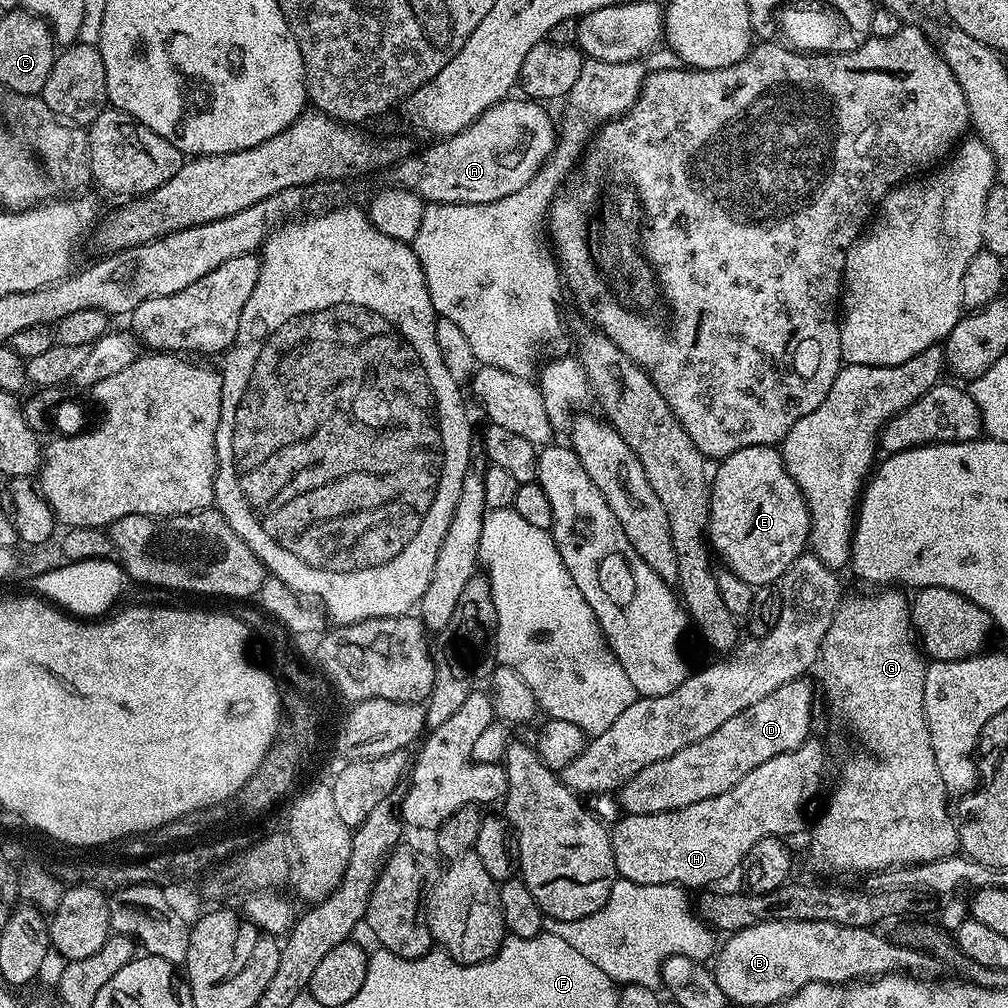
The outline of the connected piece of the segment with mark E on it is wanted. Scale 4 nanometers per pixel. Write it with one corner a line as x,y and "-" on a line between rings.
763,444
750,446
725,456
715,465
710,480
707,539
715,555
724,559
723,567
738,574
742,582
753,586
772,586
785,570
800,556
805,555
812,534
812,519
800,487
784,468
784,460
775,447

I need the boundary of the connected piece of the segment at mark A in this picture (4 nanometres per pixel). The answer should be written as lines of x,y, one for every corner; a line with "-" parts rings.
509,98
500,101
490,110
483,112
466,130
447,139
437,139
433,148
422,149
416,160
412,156
406,157
404,161
401,159
391,169
392,176
396,179
393,181
399,187
414,189
416,195
428,204
486,204
522,189
555,150
557,125
548,117
548,112
544,109
547,107
543,103
527,98
519,99

